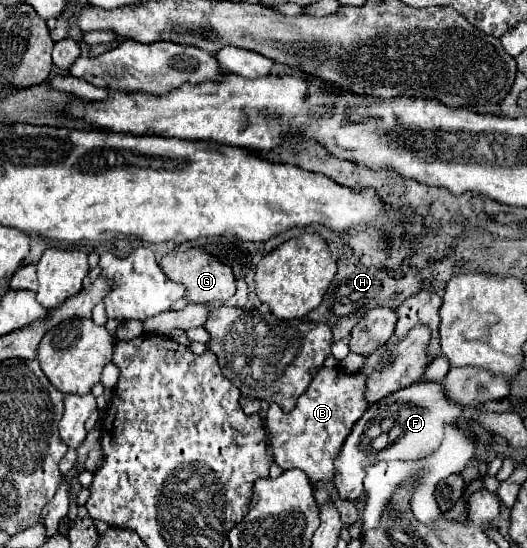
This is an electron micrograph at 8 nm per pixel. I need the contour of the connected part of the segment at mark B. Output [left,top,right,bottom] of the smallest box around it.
[266,366,368,482]

